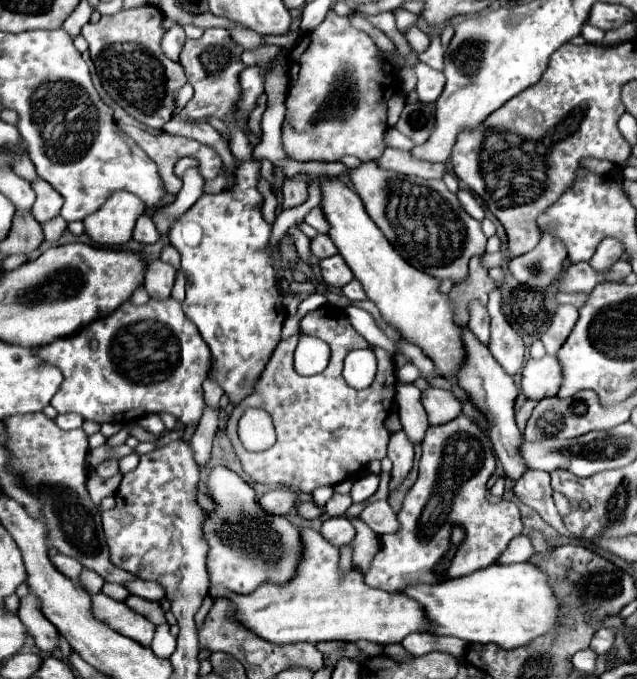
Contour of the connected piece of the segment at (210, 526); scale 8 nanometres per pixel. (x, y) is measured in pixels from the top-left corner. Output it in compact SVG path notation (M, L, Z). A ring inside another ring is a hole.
M224 465L212 467L206 485L214 501L214 509L206 513L204 521L204 539L210 547L206 555L210 585L224 585L228 591L244 595L264 581L286 585L294 579L304 551L300 529L286 517L262 509L254 489Z

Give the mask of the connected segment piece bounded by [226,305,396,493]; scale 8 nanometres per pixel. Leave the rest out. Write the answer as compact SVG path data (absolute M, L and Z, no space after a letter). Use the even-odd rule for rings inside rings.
M322 305L310 311L300 321L300 333L314 335L326 341L332 349L330 365L324 373L314 377L302 377L292 367L292 353L298 343L296 337L282 339L274 349L260 381L252 395L248 395L230 415L226 433L232 441L232 447L242 463L242 469L258 483L286 485L304 493L312 493L322 485L336 485L340 481L350 479L360 473L370 461L386 457L386 445L390 433L384 427L384 419L388 417L394 403L394 385L396 385L396 369L394 357L380 349L372 347L378 357L378 373L374 383L368 389L352 389L346 385L342 377L342 361L352 349L370 347L368 341L358 335L358 331L350 325L346 313L332 305ZM246 407L264 409L274 423L276 443L260 453L246 451L236 435L236 425Z

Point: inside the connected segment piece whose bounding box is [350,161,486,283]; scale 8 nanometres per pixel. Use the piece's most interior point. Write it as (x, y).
(424, 222)

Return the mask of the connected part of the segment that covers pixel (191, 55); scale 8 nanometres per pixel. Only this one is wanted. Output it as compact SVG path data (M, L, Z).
M222 27L206 29L200 39L186 39L184 49L180 53L180 63L186 71L188 83L194 87L194 97L182 109L182 117L188 121L202 121L208 115L216 115L218 119L226 121L232 113L232 105L240 95L238 75L244 69L240 61L240 53L244 49L238 43L230 41L230 33Z

